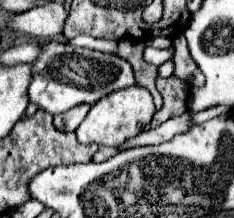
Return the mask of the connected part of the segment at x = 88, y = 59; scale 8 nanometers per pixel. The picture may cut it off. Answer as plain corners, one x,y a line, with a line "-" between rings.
49,40
39,46
41,46
41,52
37,60
31,64
33,80
29,86
29,100
39,110
49,112
53,116
63,114
79,104
95,104
103,96
135,84
135,74
131,64
117,54
79,48
57,40

